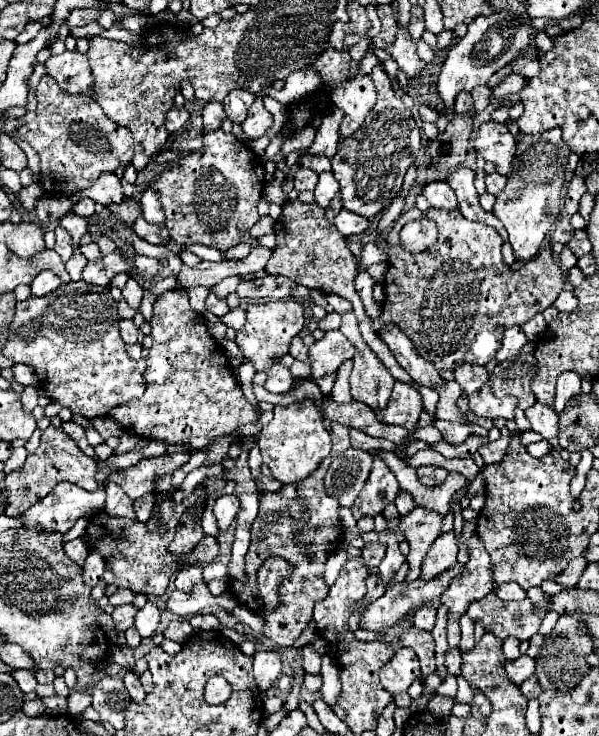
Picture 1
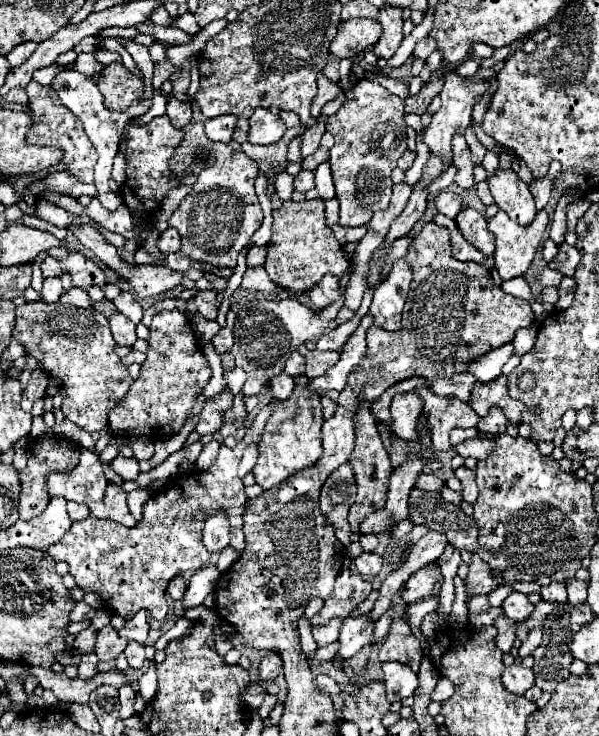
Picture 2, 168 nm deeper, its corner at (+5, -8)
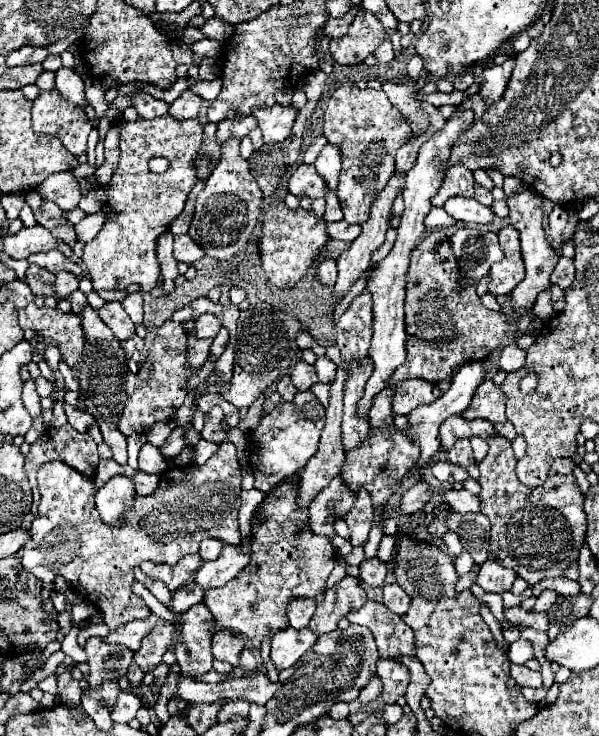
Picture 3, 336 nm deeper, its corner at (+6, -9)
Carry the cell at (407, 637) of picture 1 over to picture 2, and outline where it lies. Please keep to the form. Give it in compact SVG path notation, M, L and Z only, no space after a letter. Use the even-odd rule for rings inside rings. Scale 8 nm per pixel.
M397 619L391 623L389 635L385 643L379 649L381 661L399 661L411 667L415 673L419 671L419 665L423 661L423 649L419 639L411 633L405 619Z

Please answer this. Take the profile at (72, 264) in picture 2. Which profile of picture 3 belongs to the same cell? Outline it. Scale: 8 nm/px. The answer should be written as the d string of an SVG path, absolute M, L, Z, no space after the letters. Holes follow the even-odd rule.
M52 250L52 252L46 252L46 254L32 254L32 258L28 258L28 262L36 264L36 266L48 270L48 272L54 272L54 274L66 270L66 272L74 272L78 278L82 278L82 268L58 250Z

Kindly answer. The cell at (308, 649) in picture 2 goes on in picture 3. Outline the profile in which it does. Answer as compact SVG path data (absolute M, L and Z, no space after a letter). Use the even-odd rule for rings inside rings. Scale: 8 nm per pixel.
M292 598L288 602L288 610L286 610L290 626L296 628L296 630L306 628L310 618L312 618L312 614L314 614L314 610L316 610L314 598Z

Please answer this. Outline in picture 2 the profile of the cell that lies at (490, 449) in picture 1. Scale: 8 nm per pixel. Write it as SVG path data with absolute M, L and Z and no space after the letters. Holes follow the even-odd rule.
M475 437L475 439L467 439L463 443L459 443L455 447L455 451L461 457L475 457L477 461L485 461L485 457L489 457L489 453L493 453L493 449L497 447L493 437Z

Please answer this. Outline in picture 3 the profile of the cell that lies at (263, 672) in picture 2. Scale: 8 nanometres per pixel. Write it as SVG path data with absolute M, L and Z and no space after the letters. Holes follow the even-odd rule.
M288 626L272 636L270 658L278 670L292 668L304 652L312 650L312 646L316 644L316 638L318 636L310 628L292 630L292 626Z

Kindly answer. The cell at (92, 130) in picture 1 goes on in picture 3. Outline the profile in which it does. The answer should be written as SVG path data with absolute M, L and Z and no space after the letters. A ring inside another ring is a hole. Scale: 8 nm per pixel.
M58 90L42 92L34 100L32 126L38 134L56 136L74 156L86 152L86 140L92 130L92 122L86 112L60 98Z

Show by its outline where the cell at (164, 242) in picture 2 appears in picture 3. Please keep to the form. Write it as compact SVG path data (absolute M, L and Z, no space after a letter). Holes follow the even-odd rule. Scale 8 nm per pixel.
M188 234L174 236L174 258L178 262L194 264L202 256L204 256L204 250L200 250L200 246L196 246L196 242L192 242L192 238Z

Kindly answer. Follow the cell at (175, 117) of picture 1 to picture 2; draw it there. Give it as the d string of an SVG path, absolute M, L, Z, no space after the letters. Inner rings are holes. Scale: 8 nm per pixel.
M171 97L167 101L167 115L175 129L185 129L191 121L191 103L183 103Z

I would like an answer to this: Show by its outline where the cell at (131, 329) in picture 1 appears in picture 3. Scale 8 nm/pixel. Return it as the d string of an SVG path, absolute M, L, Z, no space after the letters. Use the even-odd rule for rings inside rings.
M106 302L100 310L98 310L100 318L104 320L106 326L112 328L112 332L116 334L118 340L130 340L136 336L134 332L134 324L130 320L130 316L126 314L126 310L122 308L120 302Z

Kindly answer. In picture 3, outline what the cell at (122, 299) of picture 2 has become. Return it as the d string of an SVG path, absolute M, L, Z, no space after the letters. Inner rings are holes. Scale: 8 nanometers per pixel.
M132 292L122 302L134 324L142 324L142 292Z

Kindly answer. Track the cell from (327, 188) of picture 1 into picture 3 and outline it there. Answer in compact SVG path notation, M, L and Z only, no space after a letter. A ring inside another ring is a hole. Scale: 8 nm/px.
M326 144L320 152L320 156L316 158L314 166L318 170L318 174L322 174L322 178L326 180L328 188L334 192L336 186L338 186L338 174L340 174L340 148L334 146L334 144Z

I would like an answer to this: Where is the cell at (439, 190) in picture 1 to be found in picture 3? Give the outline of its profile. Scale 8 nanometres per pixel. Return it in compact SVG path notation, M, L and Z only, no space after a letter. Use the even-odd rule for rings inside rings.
M454 196L444 204L444 210L462 222L472 222L472 224L490 224L494 220L494 212L488 206L482 206L476 202L476 198L464 198L464 196Z

